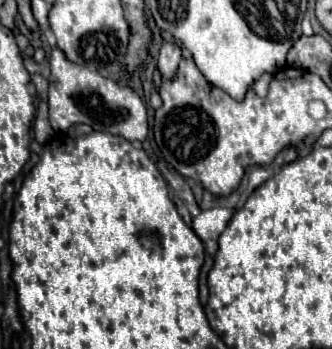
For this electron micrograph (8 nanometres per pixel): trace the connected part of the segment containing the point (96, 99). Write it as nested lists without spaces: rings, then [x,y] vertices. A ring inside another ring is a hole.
[[[58,48],[50,56],[50,78],[48,78],[48,104],[50,124],[56,132],[66,132],[72,124],[88,124],[98,132],[124,136],[130,142],[142,142],[148,136],[148,114],[138,94],[128,86],[120,86],[98,72],[88,70],[82,64],[66,60]]]

